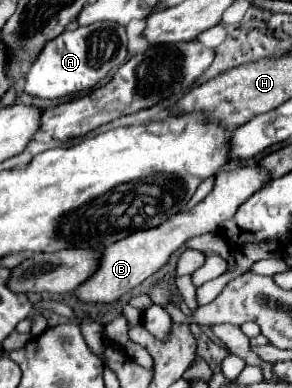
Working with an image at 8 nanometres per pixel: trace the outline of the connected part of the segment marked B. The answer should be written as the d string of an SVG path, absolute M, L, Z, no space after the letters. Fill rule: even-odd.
M258 165L238 167L230 173L220 173L216 177L216 187L212 189L212 193L202 203L198 203L192 211L178 213L178 215L170 217L170 221L164 221L158 229L146 229L142 233L132 233L130 237L106 247L102 257L100 257L100 265L96 267L96 273L92 277L88 277L88 281L78 285L78 289L72 291L72 295L78 297L82 303L112 303L112 301L118 301L124 293L132 291L144 279L148 279L152 273L156 273L168 261L168 257L186 243L186 239L202 235L202 233L218 231L218 227L226 219L230 219L236 213L236 209L254 191L258 191L266 183L268 183L268 173Z

